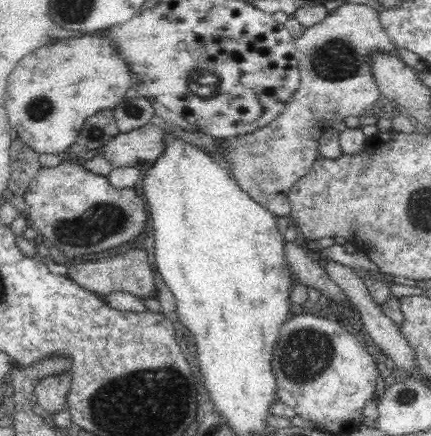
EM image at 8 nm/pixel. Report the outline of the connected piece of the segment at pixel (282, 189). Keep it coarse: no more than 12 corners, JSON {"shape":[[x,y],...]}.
{"shape":[[343,2],[295,40],[299,91],[220,163],[275,216],[319,138],[381,93],[397,54],[378,10]]}

